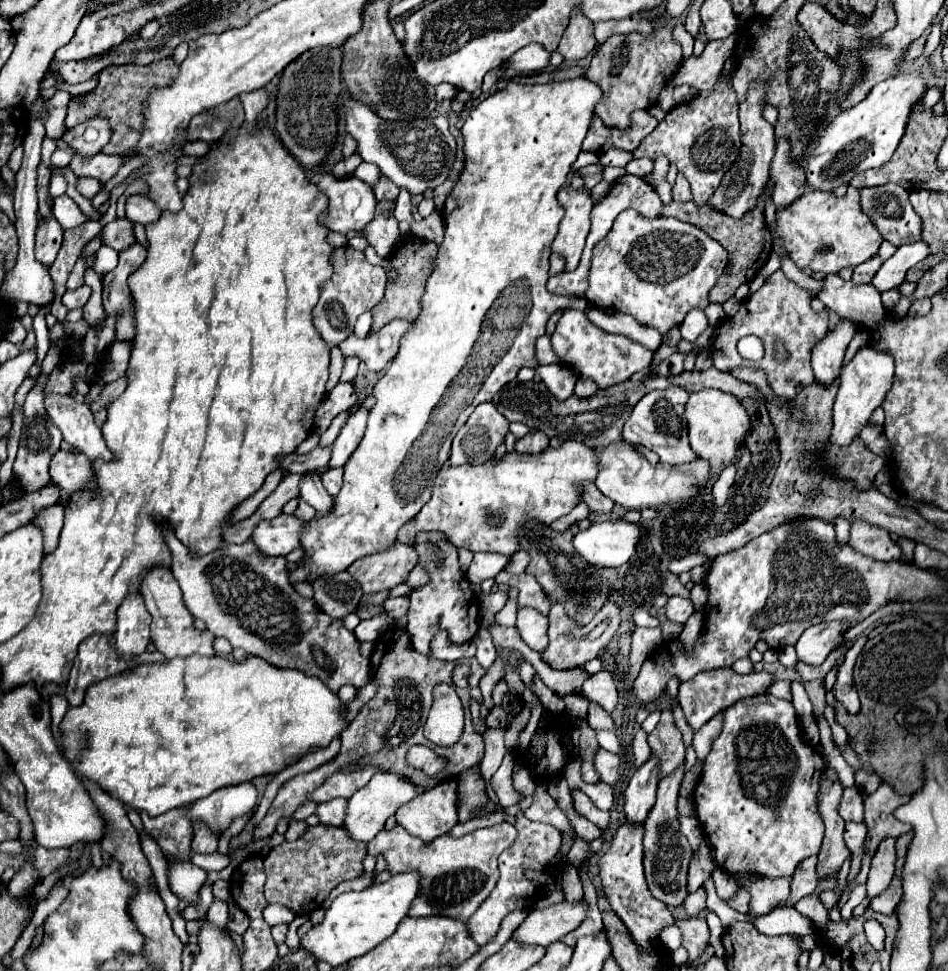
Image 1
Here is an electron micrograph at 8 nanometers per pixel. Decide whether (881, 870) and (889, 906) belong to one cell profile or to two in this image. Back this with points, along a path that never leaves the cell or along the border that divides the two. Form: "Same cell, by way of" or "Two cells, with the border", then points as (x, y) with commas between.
Two cells, with the border (871, 898), (873, 898), (875, 895), (879, 895), (879, 893), (884, 893), (885, 889), (887, 889), (889, 883), (891, 883), (892, 878), (894, 877)

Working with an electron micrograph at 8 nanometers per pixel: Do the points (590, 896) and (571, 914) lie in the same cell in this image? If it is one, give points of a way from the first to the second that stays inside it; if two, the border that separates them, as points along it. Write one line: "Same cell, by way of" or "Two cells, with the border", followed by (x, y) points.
Two cells, with the border (559, 940), (582, 925), (587, 914), (587, 904), (583, 900)

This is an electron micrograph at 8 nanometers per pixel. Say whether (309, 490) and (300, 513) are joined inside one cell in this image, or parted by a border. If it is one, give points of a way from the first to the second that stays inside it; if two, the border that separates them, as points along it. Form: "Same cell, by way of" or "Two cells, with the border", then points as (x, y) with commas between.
Two cells, with the border (299, 498), (304, 499), (309, 505), (311, 505), (311, 507), (314, 507), (316, 509), (316, 516)

